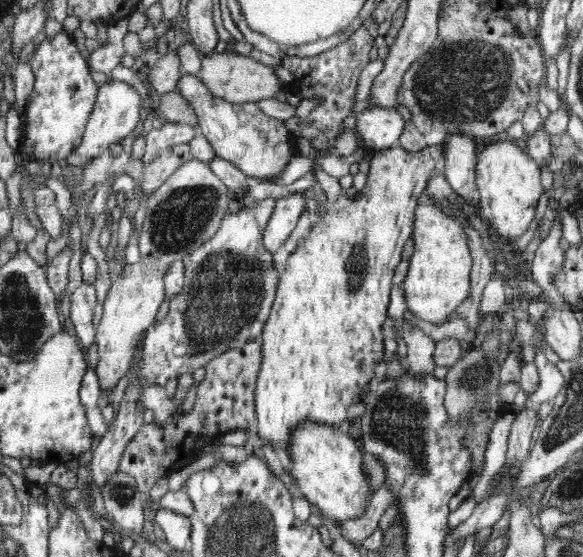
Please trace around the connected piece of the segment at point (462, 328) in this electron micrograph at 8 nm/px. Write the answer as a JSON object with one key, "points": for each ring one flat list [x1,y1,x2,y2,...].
{"points":[[406,309,403,319,414,323,416,327,423,330,432,340,436,343,444,338,457,338,462,342,462,347,470,349,473,347,473,342,478,336,476,329,470,328,470,325,460,317,454,317,442,324,434,324,427,320,422,320,416,315,412,315,411,312]]}

